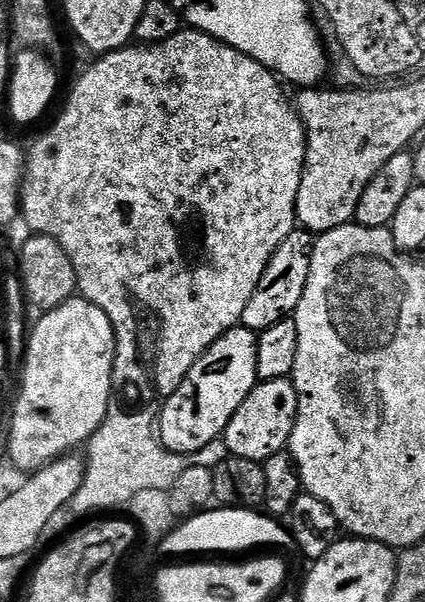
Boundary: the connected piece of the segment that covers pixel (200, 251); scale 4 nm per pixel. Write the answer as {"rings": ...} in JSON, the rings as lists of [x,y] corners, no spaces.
{"rings":[[[182,28],[171,40],[154,46],[130,44],[123,50],[102,54],[96,61],[74,84],[69,103],[57,123],[27,150],[19,214],[33,234],[45,234],[61,245],[75,268],[80,297],[107,312],[107,320],[111,320],[117,337],[117,354],[113,357],[114,387],[134,382],[139,389],[164,400],[177,391],[181,379],[191,372],[199,356],[203,356],[219,336],[240,323],[243,308],[247,308],[247,300],[251,300],[271,256],[298,225],[297,193],[305,167],[305,125],[294,103],[285,99],[286,87],[277,75],[251,60],[251,56],[201,30]]]}

